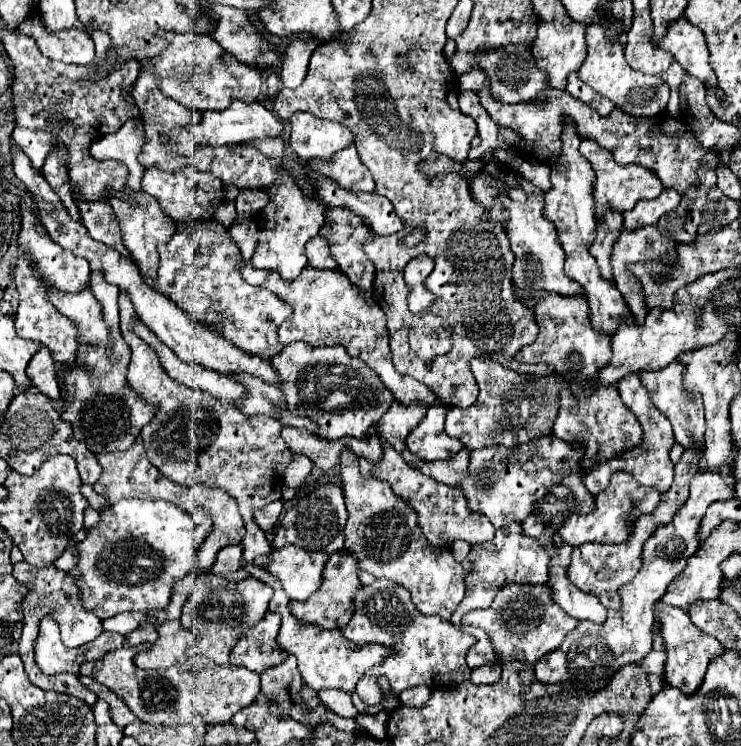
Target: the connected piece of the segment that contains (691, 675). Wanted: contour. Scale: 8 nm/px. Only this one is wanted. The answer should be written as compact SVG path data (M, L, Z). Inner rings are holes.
M656 602L654 618L660 622L660 636L664 640L666 656L668 656L666 678L670 678L670 686L684 690L684 694L690 694L690 690L696 690L702 684L702 676L706 674L706 666L710 664L710 658L714 654L722 654L722 646L710 634L698 630L682 608Z

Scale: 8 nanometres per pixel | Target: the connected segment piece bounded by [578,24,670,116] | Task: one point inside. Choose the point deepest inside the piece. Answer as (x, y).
(605, 69)

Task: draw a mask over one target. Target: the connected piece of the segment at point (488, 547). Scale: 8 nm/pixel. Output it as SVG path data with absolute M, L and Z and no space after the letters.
M512 522L510 526L496 530L494 540L482 542L472 546L470 554L464 558L464 580L466 580L466 598L460 602L460 606L454 610L450 622L460 628L460 618L474 610L474 608L486 608L494 600L494 594L502 590L502 586L508 584L546 584L548 582L548 552L546 548L536 540L528 538L522 532L522 526L518 522Z

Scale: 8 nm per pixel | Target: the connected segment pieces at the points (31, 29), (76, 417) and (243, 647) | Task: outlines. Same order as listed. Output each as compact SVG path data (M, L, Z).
M30 16L18 26L18 32L32 36L46 58L76 64L88 64L94 60L94 42L88 38L86 32L64 30L58 34L48 34L42 22L44 20L40 16Z
M102 272L90 274L90 288L98 302L104 308L106 324L112 332L112 350L100 350L94 346L78 348L78 366L72 366L64 372L64 408L62 418L72 424L74 438L84 442L88 450L98 452L118 452L130 448L140 430L152 420L156 408L142 402L126 382L126 368L130 364L130 346L126 346L120 336L120 316L118 316L118 286L112 286L104 280Z
M266 612L258 624L254 624L246 634L238 638L230 652L230 662L254 672L264 672L266 668L280 664L288 654L282 652L276 644L278 630L280 616L276 612Z

